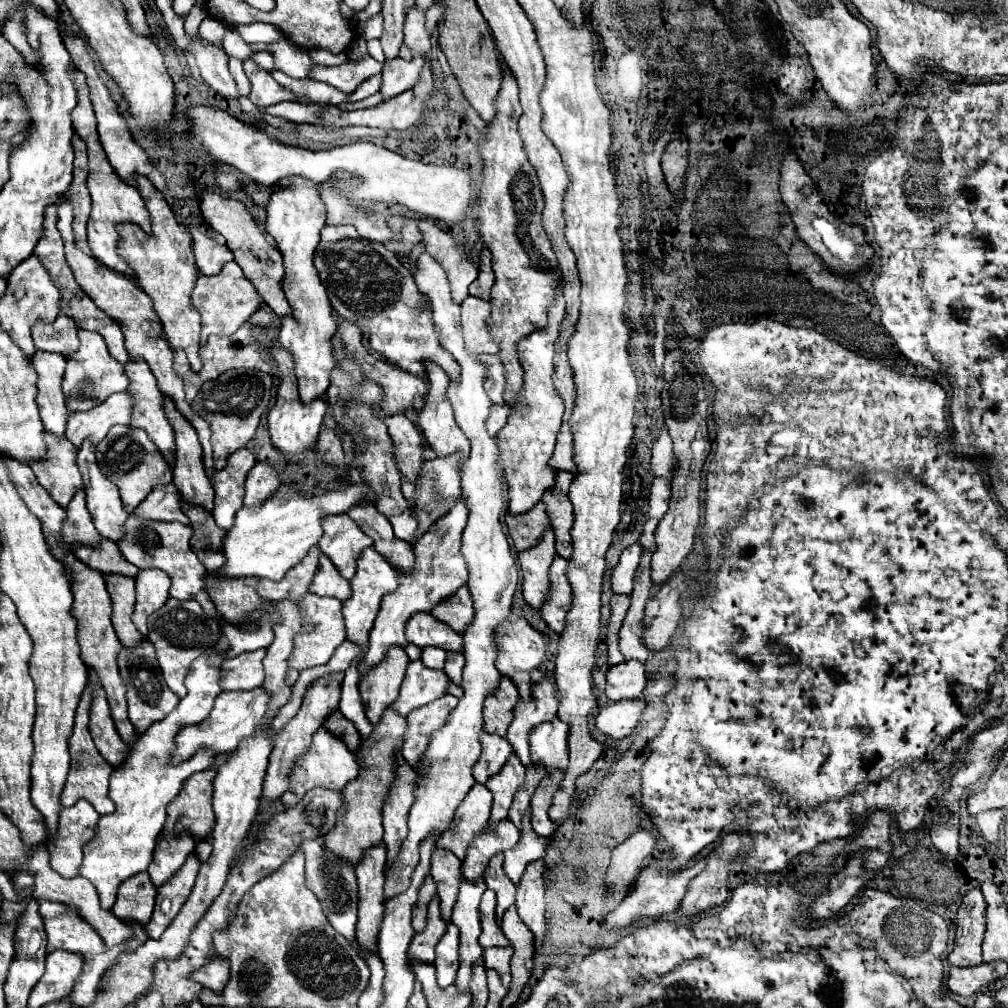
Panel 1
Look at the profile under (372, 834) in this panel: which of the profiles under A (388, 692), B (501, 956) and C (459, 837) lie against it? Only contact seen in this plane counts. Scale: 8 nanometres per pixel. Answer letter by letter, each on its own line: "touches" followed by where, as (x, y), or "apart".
A: touches (380, 717)
B: apart
C: apart

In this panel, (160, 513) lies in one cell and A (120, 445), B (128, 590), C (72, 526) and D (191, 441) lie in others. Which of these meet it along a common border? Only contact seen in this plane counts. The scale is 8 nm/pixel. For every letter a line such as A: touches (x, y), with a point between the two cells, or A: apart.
A: touches (149, 493)
B: apart
C: apart
D: touches (177, 490)

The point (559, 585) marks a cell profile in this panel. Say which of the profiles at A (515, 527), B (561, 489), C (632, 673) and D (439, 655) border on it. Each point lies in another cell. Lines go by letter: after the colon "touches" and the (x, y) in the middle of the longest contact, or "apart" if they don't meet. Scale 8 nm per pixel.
A: apart
B: touches (562, 557)
C: apart
D: apart

